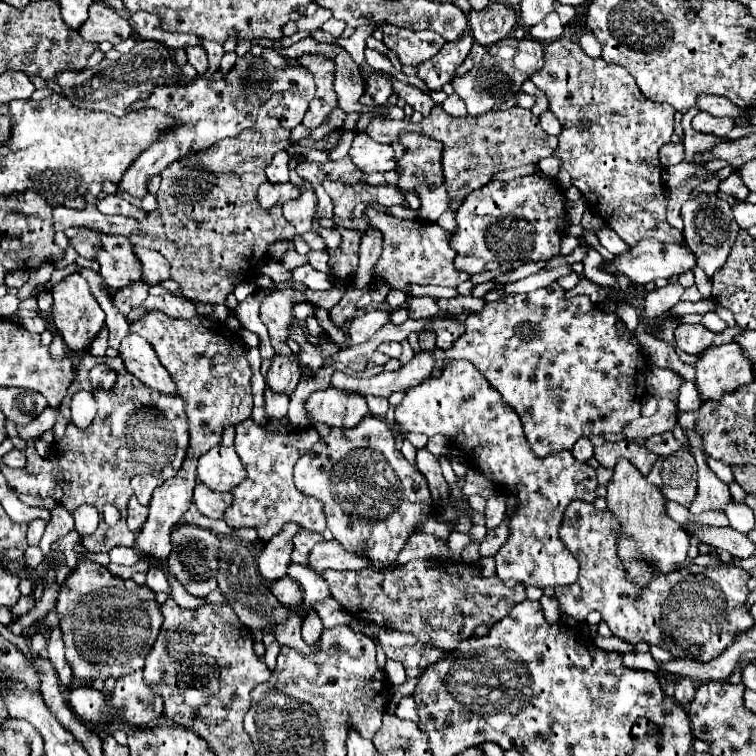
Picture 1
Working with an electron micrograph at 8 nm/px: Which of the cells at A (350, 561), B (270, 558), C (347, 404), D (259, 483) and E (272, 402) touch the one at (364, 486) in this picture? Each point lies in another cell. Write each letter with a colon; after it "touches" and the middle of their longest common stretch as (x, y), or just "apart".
A: touches (352, 551)
B: apart
C: touches (350, 427)
D: touches (306, 493)
E: apart

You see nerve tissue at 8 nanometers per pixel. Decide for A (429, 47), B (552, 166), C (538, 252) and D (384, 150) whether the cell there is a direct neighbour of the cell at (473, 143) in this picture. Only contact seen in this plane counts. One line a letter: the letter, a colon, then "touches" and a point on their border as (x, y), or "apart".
A: apart
B: touches (546, 157)
C: touches (472, 191)
D: touches (375, 140)

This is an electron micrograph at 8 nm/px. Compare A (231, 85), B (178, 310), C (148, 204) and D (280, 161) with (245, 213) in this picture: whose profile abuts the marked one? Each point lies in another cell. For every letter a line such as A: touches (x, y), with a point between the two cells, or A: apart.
A: touches (230, 137)
B: touches (187, 298)
C: touches (157, 204)
D: touches (269, 162)

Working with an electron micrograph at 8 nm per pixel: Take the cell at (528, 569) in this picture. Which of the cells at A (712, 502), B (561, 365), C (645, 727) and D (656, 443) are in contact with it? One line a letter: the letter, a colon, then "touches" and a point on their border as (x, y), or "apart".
A: apart
B: touches (505, 403)
C: apart
D: apart

